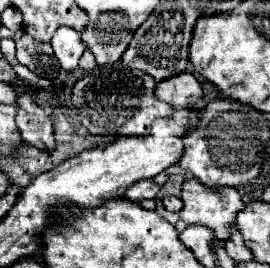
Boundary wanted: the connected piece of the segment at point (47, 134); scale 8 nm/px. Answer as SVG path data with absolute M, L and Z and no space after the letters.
M22 93L18 97L16 107L18 107L16 125L20 129L22 141L48 153L54 151L56 141L54 141L54 125L50 115L40 105L36 105L28 93Z

